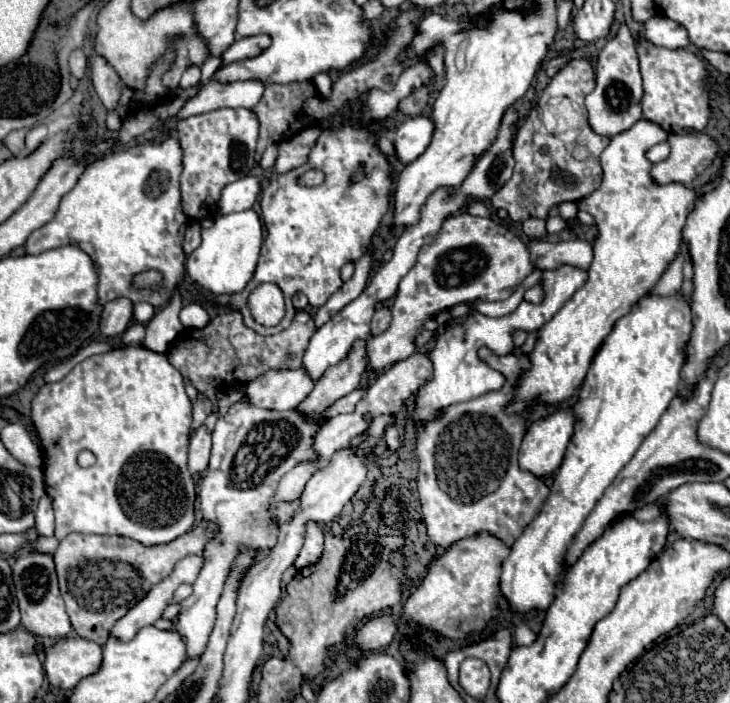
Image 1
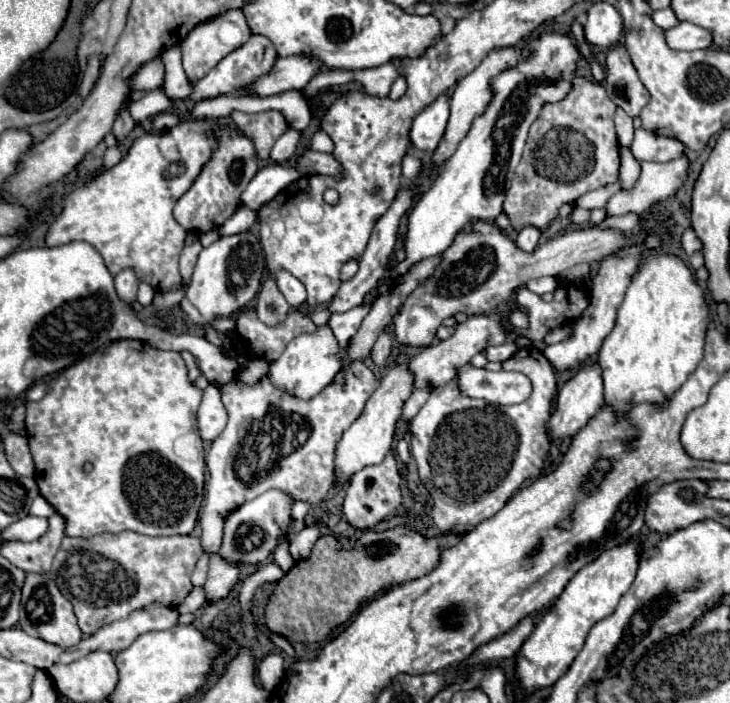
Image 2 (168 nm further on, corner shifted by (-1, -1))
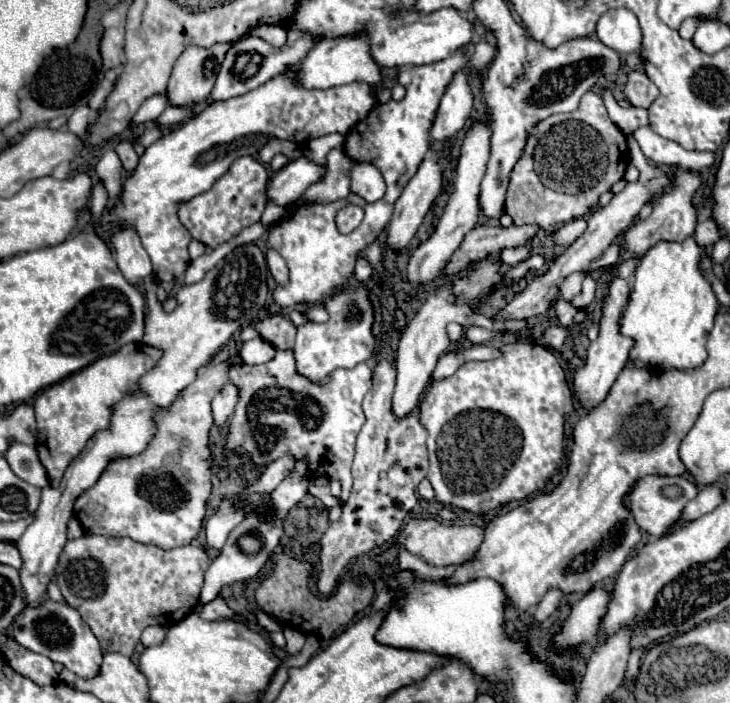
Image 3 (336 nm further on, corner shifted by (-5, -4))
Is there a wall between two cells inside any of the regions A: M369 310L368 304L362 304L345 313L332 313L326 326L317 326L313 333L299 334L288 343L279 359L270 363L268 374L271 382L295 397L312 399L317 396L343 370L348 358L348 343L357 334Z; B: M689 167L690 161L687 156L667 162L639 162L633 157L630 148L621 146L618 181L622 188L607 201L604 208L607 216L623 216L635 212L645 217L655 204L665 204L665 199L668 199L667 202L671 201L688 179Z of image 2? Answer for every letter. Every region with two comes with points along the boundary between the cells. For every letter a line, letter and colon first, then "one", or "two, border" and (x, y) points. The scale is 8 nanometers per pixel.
A: two, border (327, 324), (336, 340), (343, 346), (347, 346)
B: two, border (640, 162), (638, 164), (639, 174), (636, 181), (629, 188), (621, 188)

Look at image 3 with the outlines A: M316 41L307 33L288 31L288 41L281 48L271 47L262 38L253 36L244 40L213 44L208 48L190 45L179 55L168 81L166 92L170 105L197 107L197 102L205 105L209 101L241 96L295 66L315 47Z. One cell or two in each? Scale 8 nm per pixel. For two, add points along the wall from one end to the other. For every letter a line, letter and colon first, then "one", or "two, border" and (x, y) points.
A: two, border (236, 41), (226, 52), (220, 63), (214, 84), (209, 92), (209, 100)

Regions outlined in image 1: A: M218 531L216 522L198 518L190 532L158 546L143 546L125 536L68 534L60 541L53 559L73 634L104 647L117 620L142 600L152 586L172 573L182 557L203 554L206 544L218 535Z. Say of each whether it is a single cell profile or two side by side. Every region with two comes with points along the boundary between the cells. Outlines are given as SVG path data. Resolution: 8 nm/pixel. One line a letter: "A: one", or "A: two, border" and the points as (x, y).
A: one

